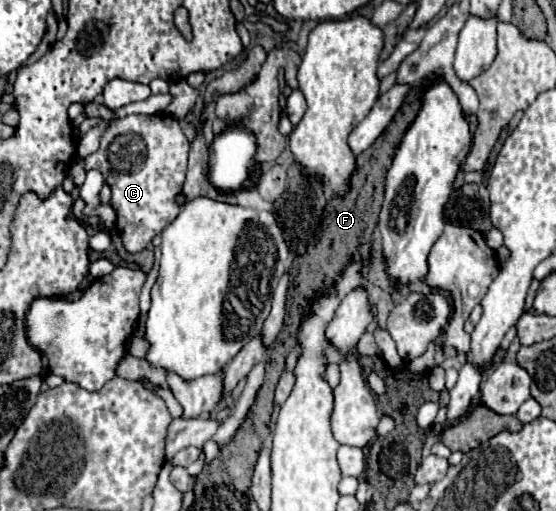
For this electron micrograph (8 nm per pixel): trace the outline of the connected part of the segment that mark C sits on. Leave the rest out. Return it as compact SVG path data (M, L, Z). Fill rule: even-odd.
M129 114L125 118L117 118L111 126L103 132L99 150L85 158L85 168L99 170L107 184L111 186L111 206L117 212L117 228L121 230L121 240L127 252L141 252L151 244L155 234L159 234L167 224L171 224L177 214L179 206L175 204L175 196L181 192L185 182L187 170L187 154L189 154L189 140L183 134L179 122L165 114L143 116L143 114Z

